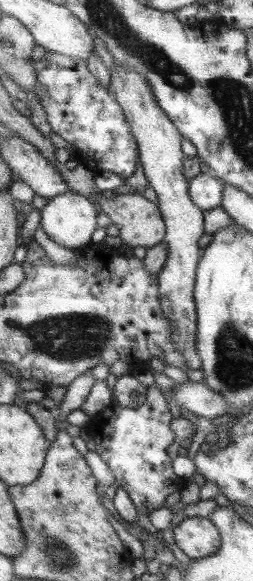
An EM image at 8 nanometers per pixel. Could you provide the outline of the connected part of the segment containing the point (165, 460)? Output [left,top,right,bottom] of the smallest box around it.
[88,385,188,519]

